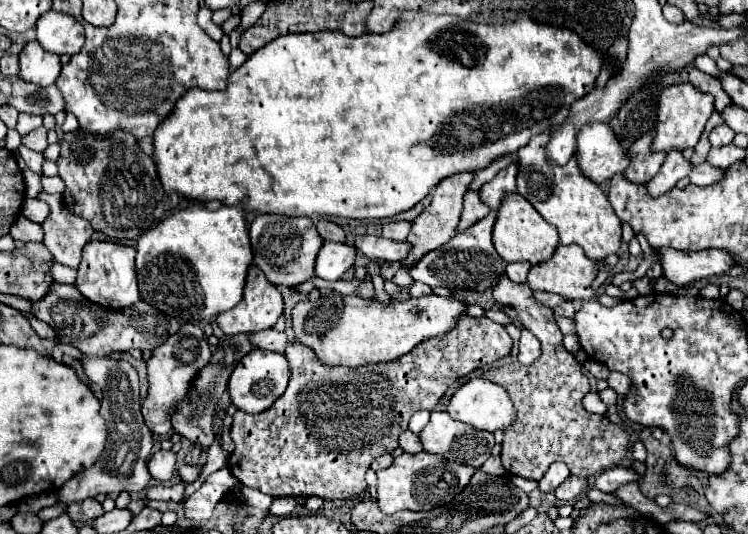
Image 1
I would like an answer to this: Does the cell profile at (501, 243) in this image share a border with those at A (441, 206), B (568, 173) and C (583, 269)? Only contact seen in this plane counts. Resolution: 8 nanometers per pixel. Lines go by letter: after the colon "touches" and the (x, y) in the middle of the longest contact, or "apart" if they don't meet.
A: apart
B: touches (540, 215)
C: touches (549, 258)

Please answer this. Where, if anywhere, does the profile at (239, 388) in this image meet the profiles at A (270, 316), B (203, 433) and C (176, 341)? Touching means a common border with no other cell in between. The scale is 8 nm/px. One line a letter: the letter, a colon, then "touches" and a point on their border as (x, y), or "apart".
A: apart
B: touches (234, 368)
C: apart

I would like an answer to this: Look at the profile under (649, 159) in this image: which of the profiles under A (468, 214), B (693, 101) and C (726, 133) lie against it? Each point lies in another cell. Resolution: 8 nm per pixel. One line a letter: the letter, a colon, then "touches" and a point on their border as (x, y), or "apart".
A: apart
B: touches (651, 144)
C: apart

